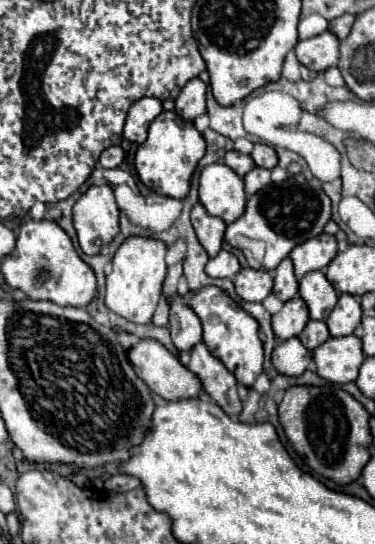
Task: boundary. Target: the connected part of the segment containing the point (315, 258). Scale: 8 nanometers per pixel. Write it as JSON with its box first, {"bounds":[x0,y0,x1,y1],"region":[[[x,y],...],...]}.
{"bounds":[289,234,337,278],"region":[[[319,234],[291,250],[289,258],[295,266],[295,276],[301,278],[311,270],[325,268],[337,254],[337,242],[329,234]]]}

